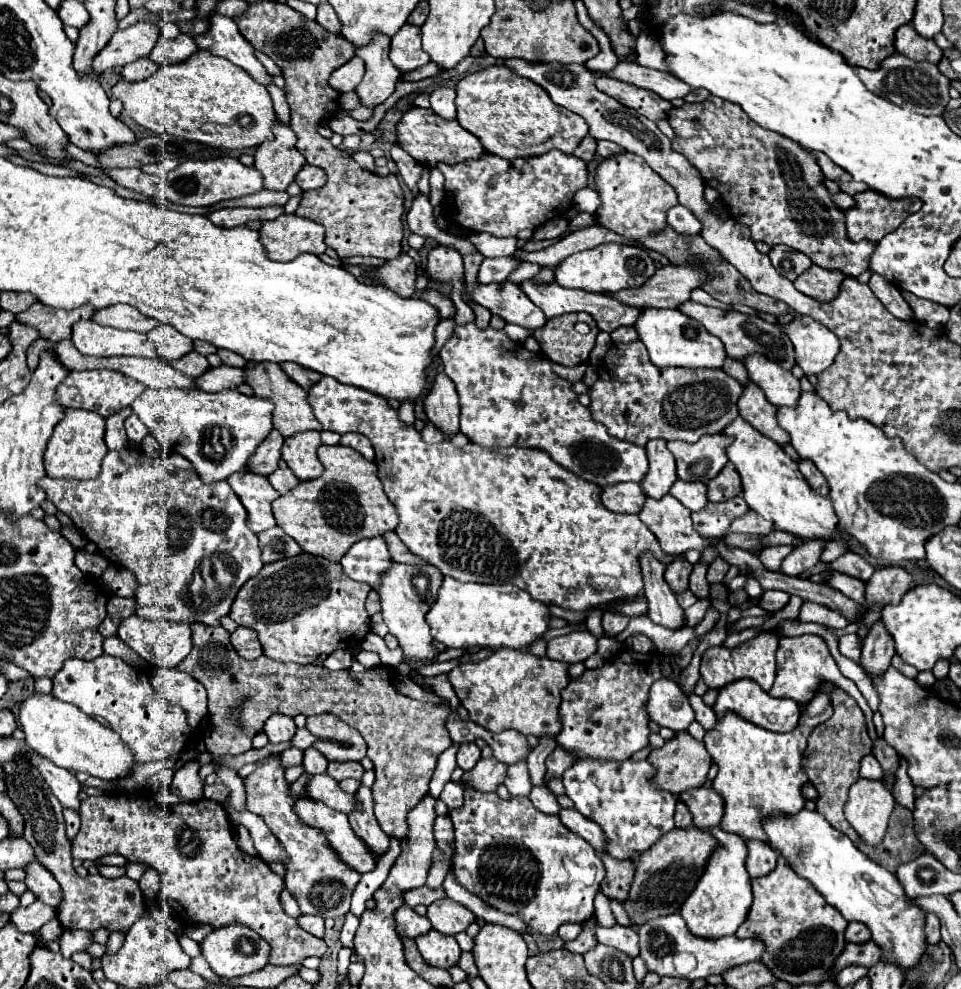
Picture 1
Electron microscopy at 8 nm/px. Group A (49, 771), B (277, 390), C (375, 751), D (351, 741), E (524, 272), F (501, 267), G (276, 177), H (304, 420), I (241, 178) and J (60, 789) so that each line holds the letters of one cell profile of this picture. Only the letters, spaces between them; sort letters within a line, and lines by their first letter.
A J
B H
C
D
E
F
G
I

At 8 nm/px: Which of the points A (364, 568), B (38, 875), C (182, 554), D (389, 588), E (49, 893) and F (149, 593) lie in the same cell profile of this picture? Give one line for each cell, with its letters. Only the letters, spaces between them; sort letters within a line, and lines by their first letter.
A
B E
C F
D

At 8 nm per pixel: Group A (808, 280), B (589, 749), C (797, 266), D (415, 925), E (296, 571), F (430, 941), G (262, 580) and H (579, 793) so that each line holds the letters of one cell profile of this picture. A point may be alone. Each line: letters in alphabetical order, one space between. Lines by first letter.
A
B
C
D
E G
F
H

